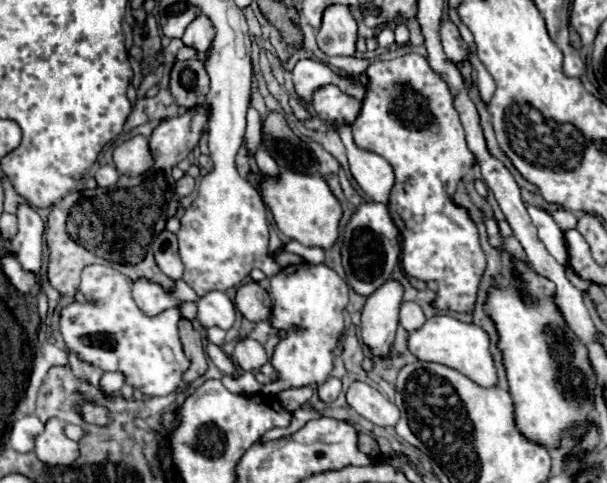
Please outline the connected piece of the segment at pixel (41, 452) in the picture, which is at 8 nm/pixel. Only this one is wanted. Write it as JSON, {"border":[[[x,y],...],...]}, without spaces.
{"border":[[[50,419],[44,433],[36,437],[34,453],[42,463],[68,467],[78,459],[78,443],[64,435],[62,421]]]}

